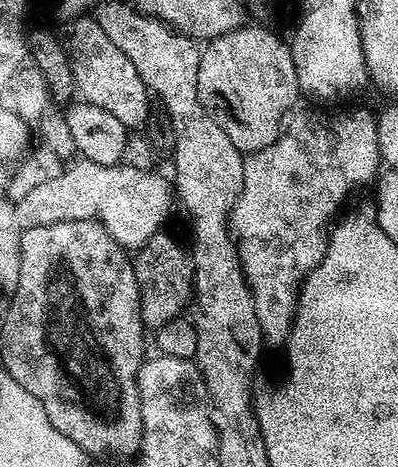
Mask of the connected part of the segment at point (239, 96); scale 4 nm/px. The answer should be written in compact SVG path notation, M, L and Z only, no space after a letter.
M246 25L211 38L201 47L198 92L219 115L226 114L228 140L238 150L253 152L278 139L284 129L284 119L295 109L294 101L300 97L300 89L291 47L272 31L265 30L265 25Z

